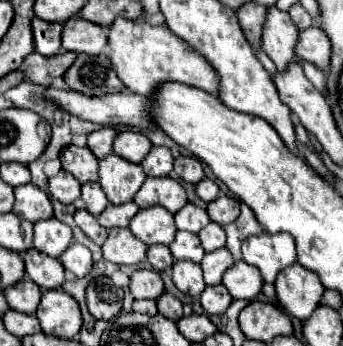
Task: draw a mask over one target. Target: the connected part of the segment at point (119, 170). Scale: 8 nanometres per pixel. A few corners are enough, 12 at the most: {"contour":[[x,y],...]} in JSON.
{"contour":[[116,153],[100,161],[100,185],[114,205],[132,201],[146,175]]}

